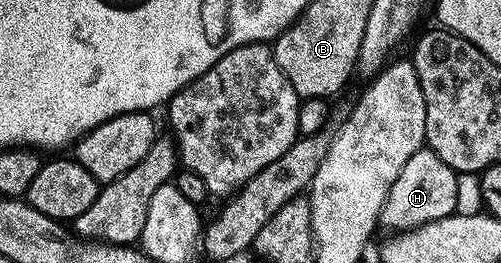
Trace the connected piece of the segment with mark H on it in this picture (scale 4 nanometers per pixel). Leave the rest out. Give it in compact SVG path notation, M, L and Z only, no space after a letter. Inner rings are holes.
M429 149L416 151L401 169L383 203L381 226L391 227L390 231L394 233L408 232L414 227L424 226L425 223L455 214L459 210L458 179L459 172L444 165L444 161L436 157L436 153Z

